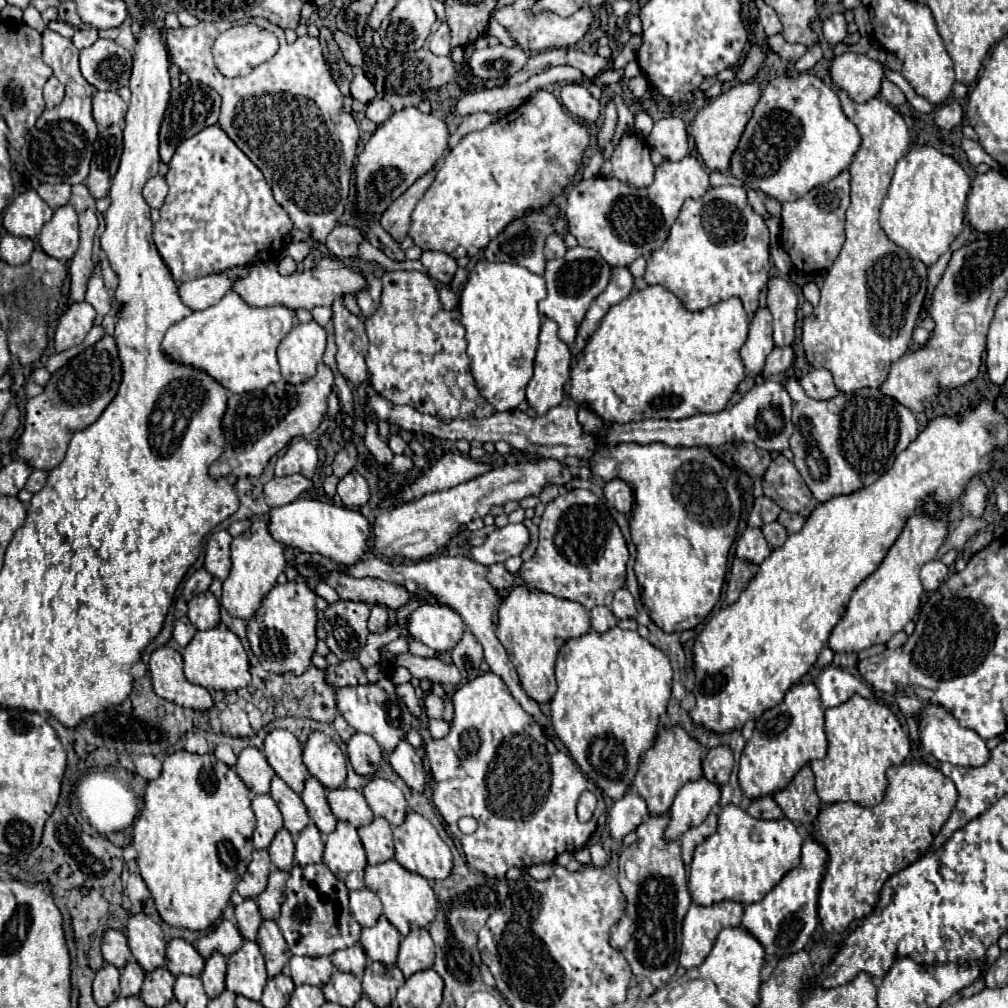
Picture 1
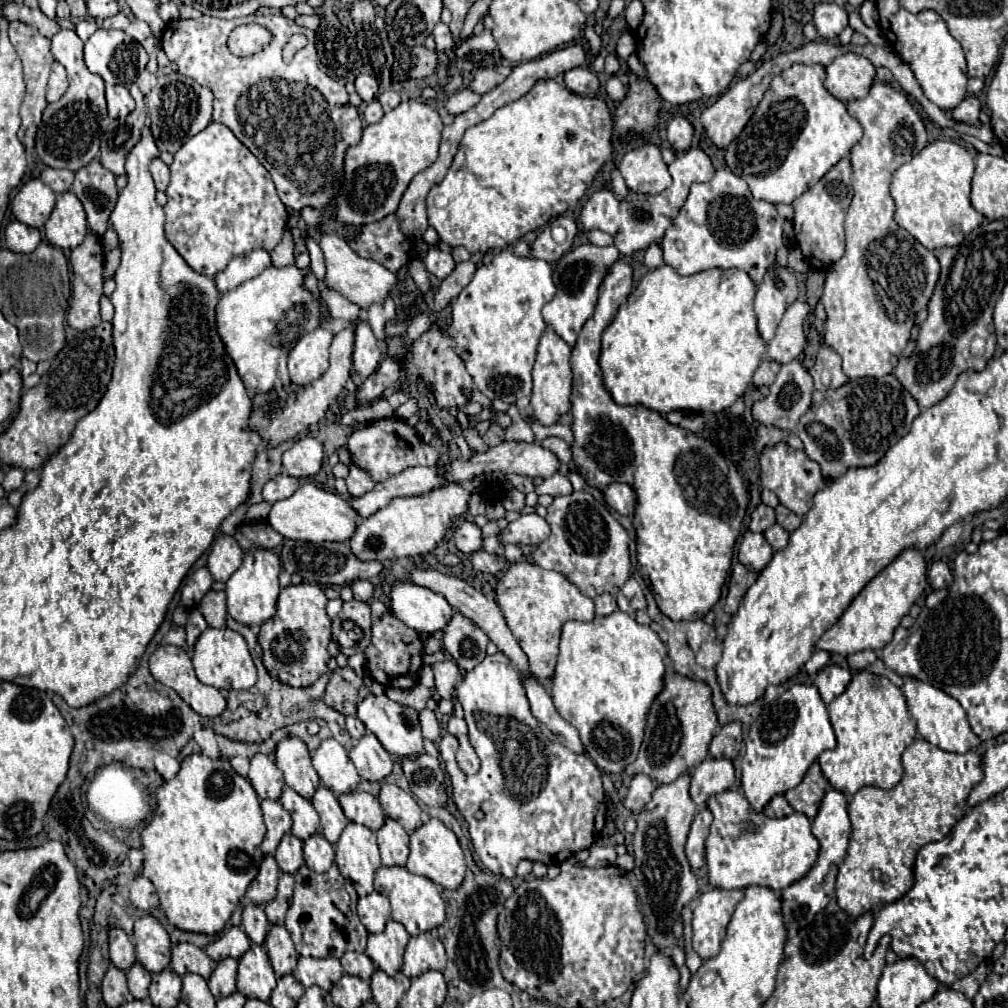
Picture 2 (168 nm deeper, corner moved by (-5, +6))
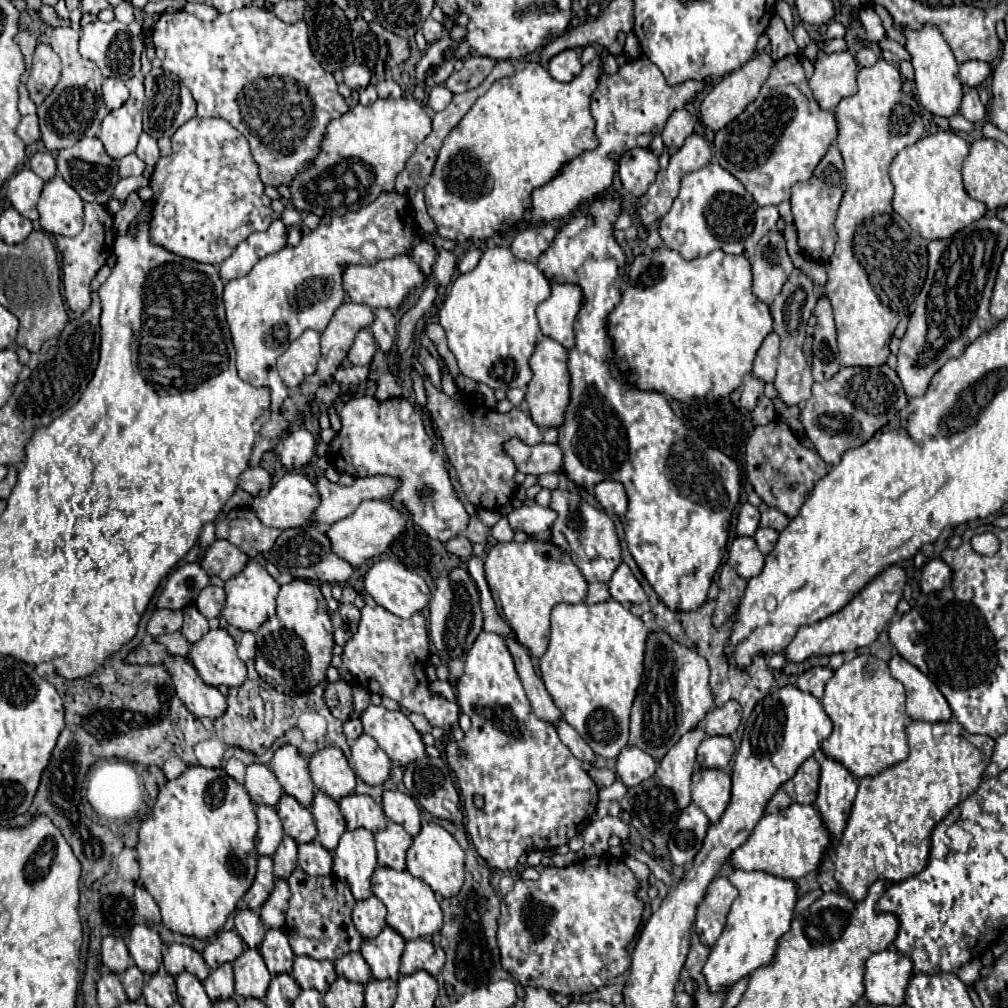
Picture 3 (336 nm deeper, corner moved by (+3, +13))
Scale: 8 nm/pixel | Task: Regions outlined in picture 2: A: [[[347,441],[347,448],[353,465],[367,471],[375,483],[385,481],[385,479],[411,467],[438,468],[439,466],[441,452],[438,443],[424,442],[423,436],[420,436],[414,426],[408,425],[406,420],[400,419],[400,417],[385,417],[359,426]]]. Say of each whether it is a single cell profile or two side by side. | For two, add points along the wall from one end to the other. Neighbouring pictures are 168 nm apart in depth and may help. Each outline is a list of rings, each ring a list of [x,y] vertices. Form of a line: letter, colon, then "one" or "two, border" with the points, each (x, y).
A: one

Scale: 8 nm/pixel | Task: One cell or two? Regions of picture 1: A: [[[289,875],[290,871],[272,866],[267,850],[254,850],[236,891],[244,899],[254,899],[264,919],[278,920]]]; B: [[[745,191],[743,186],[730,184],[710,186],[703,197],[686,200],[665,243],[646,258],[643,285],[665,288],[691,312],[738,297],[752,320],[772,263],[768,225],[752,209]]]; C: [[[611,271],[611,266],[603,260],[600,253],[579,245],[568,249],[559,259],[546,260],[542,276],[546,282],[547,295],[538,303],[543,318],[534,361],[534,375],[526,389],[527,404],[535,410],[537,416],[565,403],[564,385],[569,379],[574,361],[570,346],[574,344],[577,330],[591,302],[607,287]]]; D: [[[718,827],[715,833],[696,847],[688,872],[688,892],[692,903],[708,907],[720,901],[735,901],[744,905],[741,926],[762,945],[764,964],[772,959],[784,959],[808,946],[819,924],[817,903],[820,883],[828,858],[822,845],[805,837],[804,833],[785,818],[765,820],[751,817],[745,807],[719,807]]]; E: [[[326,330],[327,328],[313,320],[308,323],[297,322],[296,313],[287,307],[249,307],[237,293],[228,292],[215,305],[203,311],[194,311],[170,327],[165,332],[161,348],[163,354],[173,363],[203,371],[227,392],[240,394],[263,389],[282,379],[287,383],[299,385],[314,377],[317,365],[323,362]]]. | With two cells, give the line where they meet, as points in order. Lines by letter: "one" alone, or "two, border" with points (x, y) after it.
A: two, border (272, 866), (267, 875), (266, 885), (253, 898)
B: one
C: two, border (543, 317), (549, 317), (558, 326), (558, 336), (569, 346)
D: two, border (805, 837), (800, 848), (798, 863), (760, 900), (744, 906)
E: two, border (296, 321), (280, 340), (275, 352), (282, 378)

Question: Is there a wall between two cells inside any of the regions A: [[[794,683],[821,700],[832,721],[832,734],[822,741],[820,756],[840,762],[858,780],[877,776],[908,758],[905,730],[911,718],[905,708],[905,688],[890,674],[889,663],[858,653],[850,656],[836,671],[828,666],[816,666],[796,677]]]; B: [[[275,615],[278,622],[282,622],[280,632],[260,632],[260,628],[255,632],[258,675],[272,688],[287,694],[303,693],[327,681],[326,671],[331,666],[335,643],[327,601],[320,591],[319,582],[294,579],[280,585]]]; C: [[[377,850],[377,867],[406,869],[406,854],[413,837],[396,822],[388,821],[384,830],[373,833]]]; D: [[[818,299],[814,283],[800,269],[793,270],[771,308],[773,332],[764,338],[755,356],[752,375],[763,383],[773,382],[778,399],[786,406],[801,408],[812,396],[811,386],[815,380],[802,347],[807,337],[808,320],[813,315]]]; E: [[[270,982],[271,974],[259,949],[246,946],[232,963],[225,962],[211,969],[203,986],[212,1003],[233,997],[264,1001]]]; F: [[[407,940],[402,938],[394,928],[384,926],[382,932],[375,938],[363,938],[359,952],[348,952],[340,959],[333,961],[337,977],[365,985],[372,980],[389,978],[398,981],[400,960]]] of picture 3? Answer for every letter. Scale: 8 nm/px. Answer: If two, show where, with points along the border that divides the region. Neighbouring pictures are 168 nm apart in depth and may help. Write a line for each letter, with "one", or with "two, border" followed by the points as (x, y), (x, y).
A: two, border (834, 671), (824, 686), (821, 699)
B: one
C: one
D: two, border (773, 331), (779, 336), (780, 341), (773, 381)
E: two, border (232, 963), (233, 989), (236, 996)
F: two, border (359, 950), (367, 963), (372, 976)

